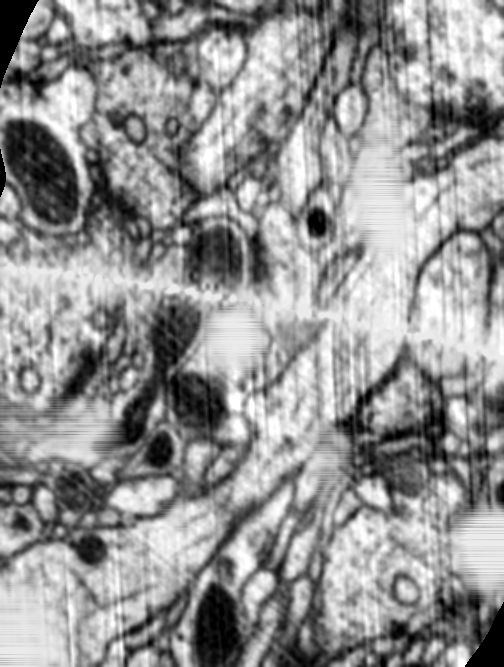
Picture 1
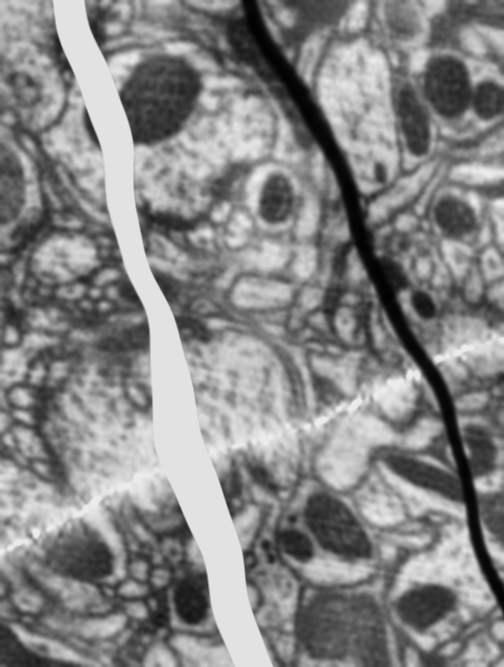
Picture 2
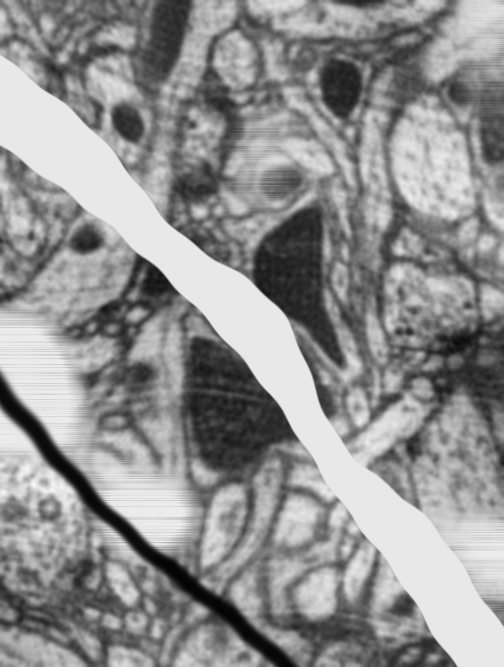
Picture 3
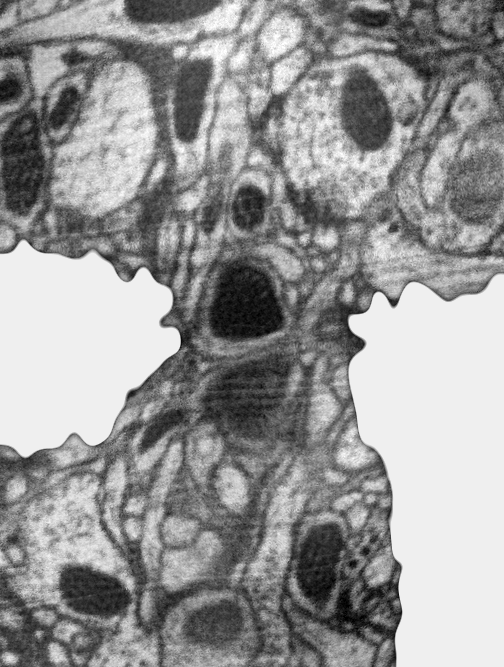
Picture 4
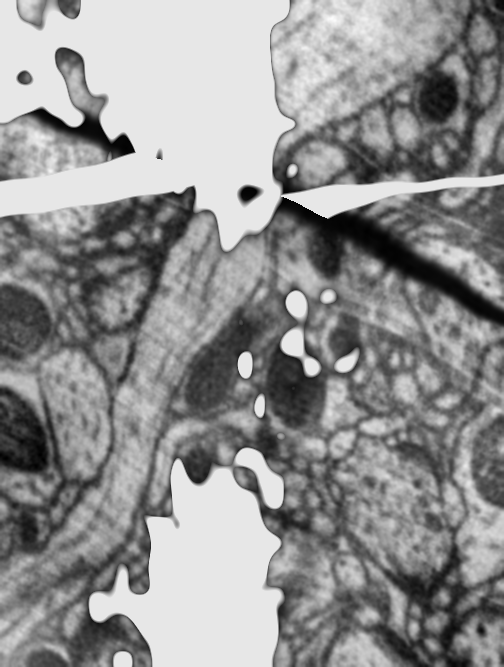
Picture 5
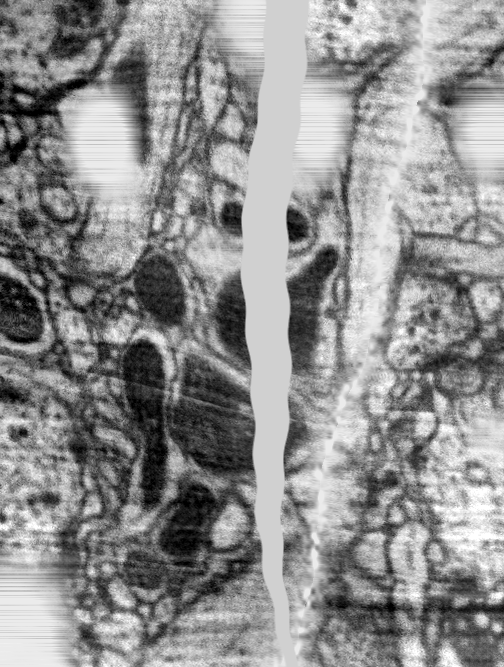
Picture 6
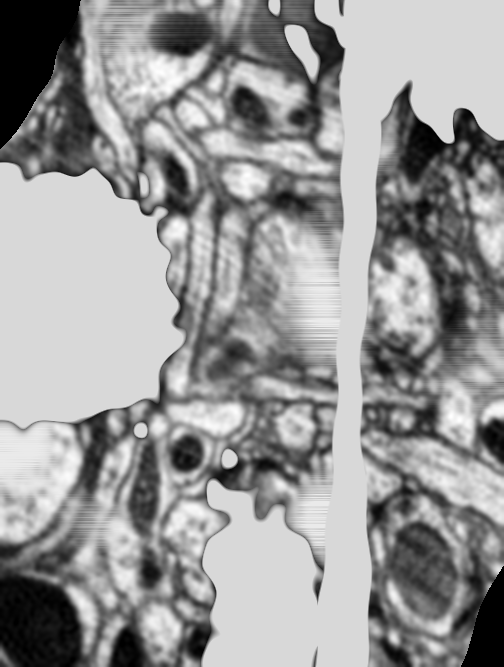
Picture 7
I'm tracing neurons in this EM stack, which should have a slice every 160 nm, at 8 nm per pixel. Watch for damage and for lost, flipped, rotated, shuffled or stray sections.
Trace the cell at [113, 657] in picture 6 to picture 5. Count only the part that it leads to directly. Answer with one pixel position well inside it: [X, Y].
[481, 36]

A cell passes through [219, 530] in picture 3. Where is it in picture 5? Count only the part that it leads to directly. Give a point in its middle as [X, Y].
[312, 162]

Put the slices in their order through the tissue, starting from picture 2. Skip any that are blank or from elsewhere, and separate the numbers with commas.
2, 7, 4, 3, 6, 1, 5

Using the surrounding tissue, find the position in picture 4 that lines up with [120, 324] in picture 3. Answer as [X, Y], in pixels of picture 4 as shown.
[362, 305]

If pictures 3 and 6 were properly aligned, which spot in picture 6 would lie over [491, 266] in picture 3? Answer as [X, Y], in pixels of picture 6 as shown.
[489, 269]

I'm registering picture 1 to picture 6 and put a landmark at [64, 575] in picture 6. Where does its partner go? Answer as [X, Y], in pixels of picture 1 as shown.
[3, 454]

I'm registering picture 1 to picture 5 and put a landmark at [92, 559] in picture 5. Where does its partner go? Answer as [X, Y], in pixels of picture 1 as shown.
[462, 170]

